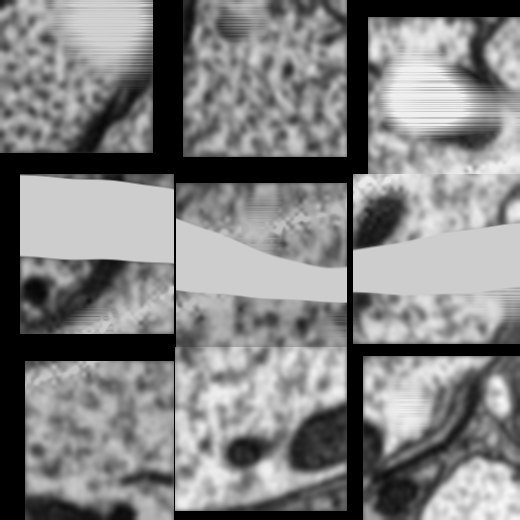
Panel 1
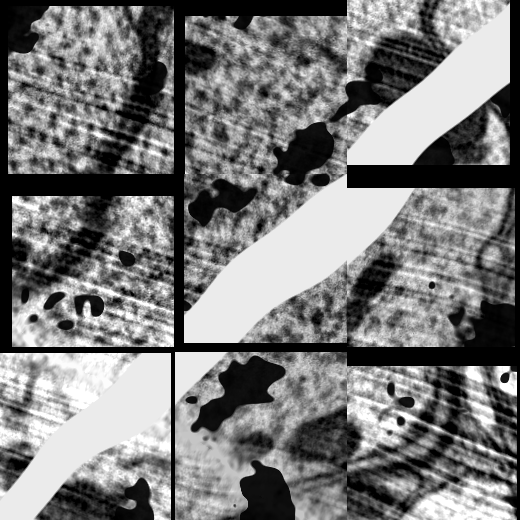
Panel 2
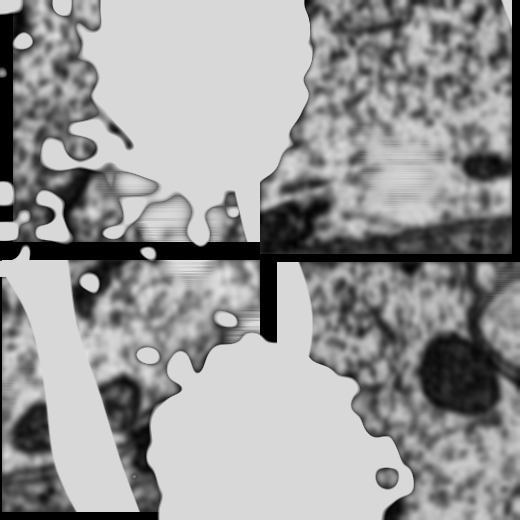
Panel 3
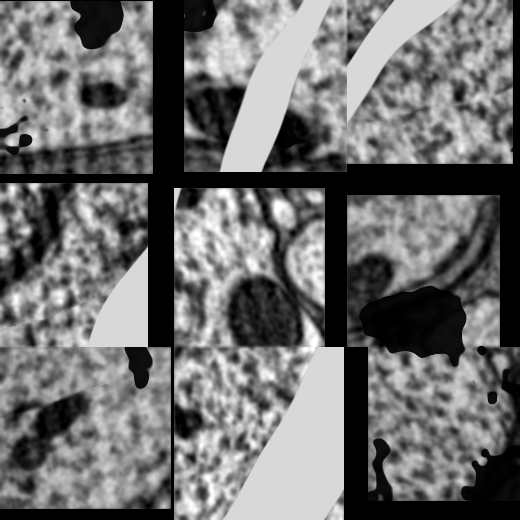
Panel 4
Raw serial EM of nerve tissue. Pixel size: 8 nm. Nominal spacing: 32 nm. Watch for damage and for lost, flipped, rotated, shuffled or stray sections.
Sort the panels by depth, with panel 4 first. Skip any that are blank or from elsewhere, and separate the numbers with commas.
4, 2, 3, 1

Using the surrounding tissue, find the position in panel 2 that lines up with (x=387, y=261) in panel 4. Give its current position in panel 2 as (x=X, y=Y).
(x=355, y=425)

